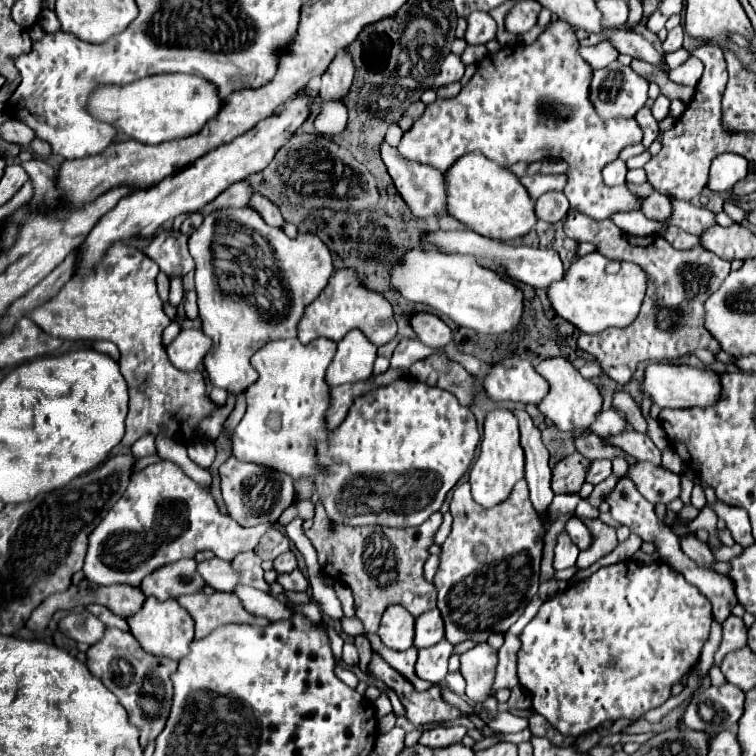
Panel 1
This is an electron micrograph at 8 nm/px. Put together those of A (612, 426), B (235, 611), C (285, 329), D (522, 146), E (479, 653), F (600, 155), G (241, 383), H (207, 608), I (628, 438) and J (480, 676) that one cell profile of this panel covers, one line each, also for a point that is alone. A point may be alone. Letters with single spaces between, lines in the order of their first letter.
A
B H
C G
D F
E J
I

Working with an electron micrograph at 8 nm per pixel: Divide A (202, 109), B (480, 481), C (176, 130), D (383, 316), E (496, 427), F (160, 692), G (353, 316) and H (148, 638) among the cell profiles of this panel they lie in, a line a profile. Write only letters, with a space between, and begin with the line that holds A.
A C
B E
D G
F
H

